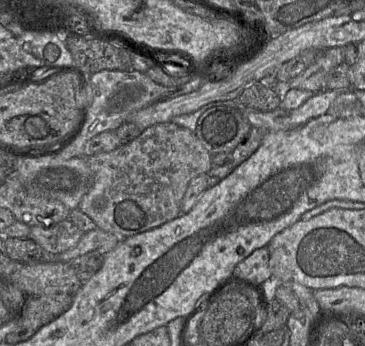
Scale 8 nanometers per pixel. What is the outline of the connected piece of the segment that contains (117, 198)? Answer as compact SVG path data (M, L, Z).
M172 121L150 126L133 141L121 144L111 152L87 157L86 160L93 171L94 183L82 197L78 209L88 215L98 228L119 237L130 237L176 218L181 213L181 202L191 180L208 173L212 167L212 154L196 134Z

